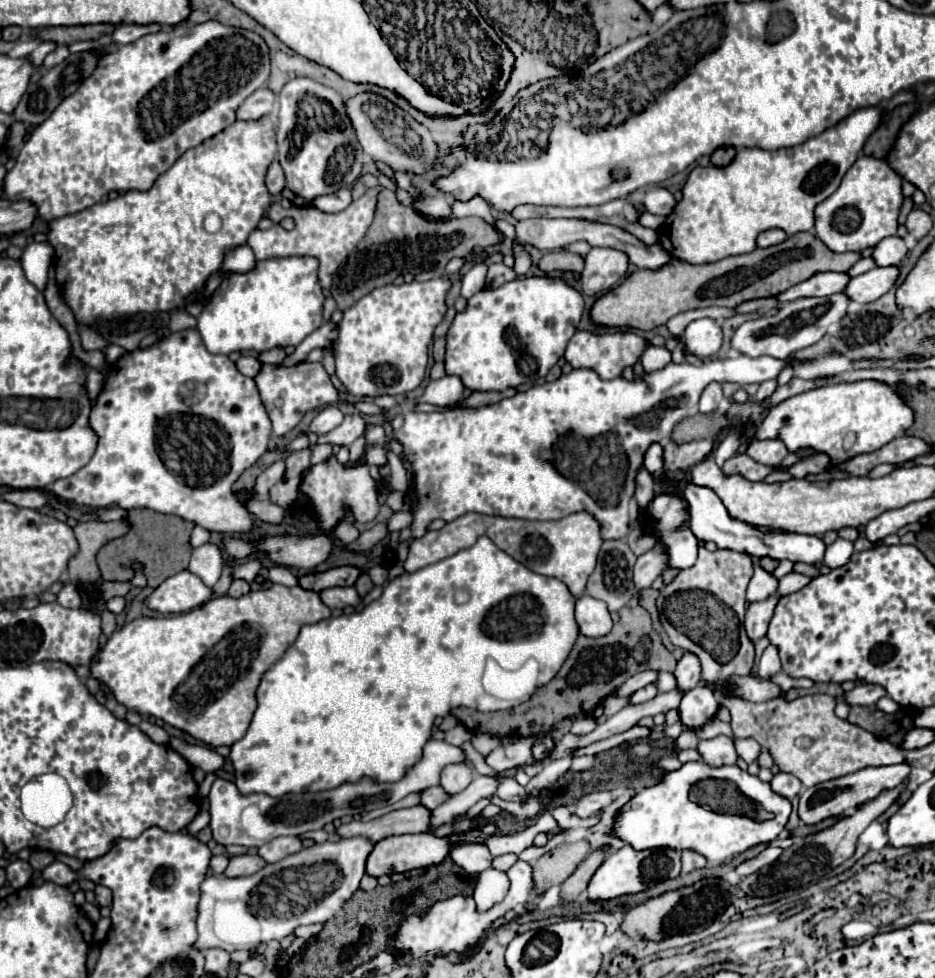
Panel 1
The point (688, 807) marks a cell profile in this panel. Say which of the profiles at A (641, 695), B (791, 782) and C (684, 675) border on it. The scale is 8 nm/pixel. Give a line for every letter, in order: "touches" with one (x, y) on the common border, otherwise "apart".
A: apart
B: touches (778, 793)
C: apart

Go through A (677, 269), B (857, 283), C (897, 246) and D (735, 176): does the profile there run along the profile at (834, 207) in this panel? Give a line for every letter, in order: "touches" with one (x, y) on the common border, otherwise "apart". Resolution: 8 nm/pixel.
A: touches (831, 249)
B: apart
C: touches (884, 238)
D: touches (832, 192)

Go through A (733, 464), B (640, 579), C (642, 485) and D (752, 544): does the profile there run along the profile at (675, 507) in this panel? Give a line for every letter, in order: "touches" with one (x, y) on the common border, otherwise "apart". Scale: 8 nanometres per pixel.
A: apart
B: touches (665, 552)
C: touches (652, 500)
D: touches (687, 505)

